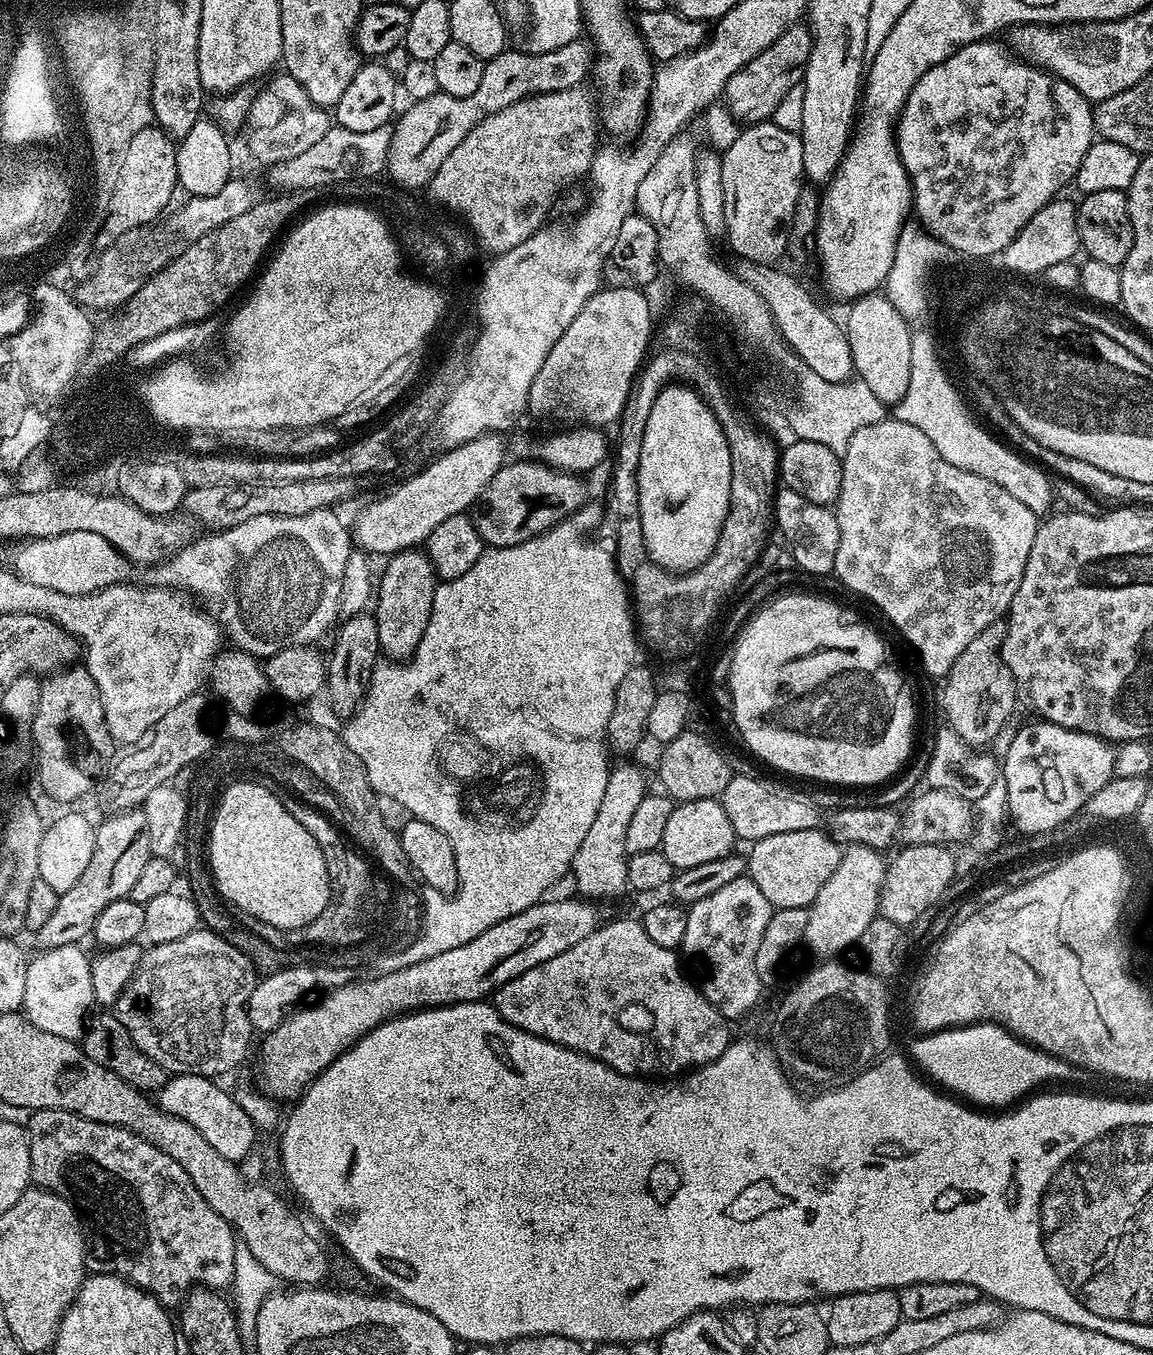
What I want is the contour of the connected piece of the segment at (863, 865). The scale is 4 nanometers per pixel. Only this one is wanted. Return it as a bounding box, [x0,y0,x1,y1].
[802,844,886,961]

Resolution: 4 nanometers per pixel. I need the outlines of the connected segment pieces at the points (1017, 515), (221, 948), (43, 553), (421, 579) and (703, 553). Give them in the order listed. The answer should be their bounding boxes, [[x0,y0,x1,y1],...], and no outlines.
[[834,418,1038,677],[114,926,257,1078],[11,530,130,594],[374,547,438,662],[638,382,730,574]]

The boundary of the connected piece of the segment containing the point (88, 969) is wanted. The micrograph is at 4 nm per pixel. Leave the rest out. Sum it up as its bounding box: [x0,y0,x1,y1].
[23,944,93,1041]

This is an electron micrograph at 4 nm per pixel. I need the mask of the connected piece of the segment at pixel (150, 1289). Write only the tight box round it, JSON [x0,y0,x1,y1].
[27,1108,238,1306]

